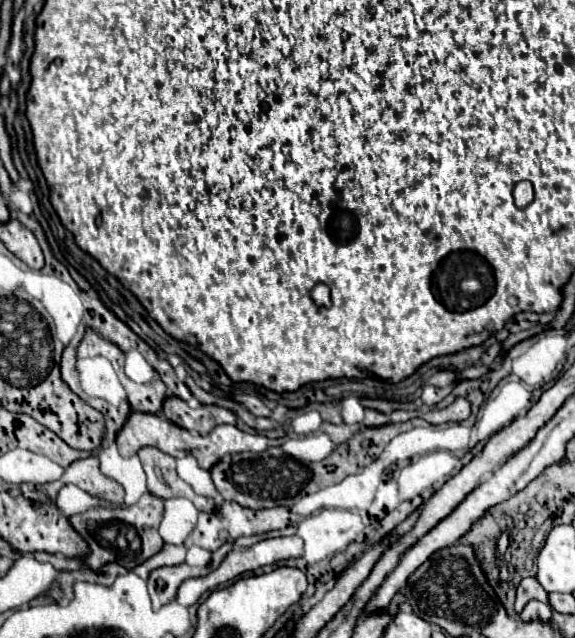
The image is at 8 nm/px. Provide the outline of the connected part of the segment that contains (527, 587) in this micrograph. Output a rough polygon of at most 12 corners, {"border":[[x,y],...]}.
{"border":[[535,576],[517,586],[517,616],[531,598],[549,604],[549,594]]}

